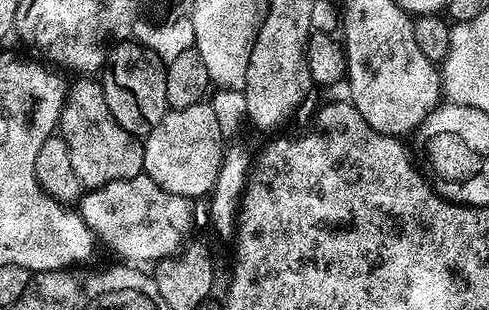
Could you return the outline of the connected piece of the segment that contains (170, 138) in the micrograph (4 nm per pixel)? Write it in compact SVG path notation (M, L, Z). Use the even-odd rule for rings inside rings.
M210 103L172 108L143 140L143 170L169 194L206 197L219 177L224 151L225 137Z

